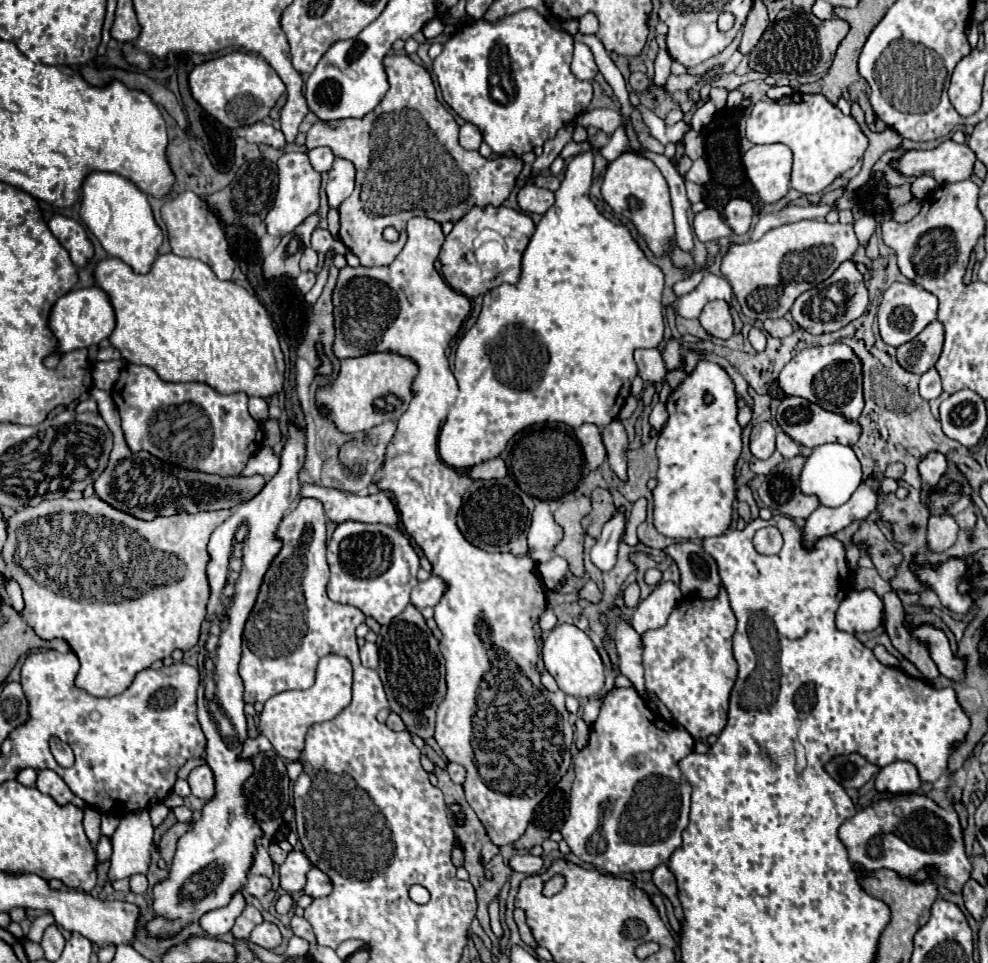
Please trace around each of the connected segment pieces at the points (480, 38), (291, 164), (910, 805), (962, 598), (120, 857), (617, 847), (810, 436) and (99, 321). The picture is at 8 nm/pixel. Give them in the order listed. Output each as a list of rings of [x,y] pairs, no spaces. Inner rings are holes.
[[[524,9],[506,15],[498,21],[478,19],[458,31],[444,51],[434,59],[434,73],[440,83],[444,101],[468,123],[474,123],[494,155],[522,155],[534,147],[542,147],[560,127],[582,115],[592,101],[592,83],[580,81],[570,71],[574,39],[560,29],[554,29],[544,15],[534,9]]]
[[[284,153],[278,159],[278,193],[274,199],[274,207],[266,215],[266,229],[272,237],[284,237],[292,233],[298,225],[304,223],[306,217],[318,211],[320,205],[320,173],[316,173],[304,153]]]
[[[910,793],[882,799],[846,819],[838,829],[838,837],[848,851],[850,863],[860,869],[890,869],[914,883],[928,881],[928,869],[934,869],[934,881],[942,879],[950,893],[962,893],[964,883],[970,879],[972,863],[964,851],[958,813],[942,809],[926,795]]]
[[[950,559],[942,563],[938,569],[932,569],[930,565],[920,569],[920,579],[928,583],[934,593],[940,597],[942,605],[950,609],[952,613],[968,613],[972,607],[972,599],[968,595],[958,593],[958,577],[962,577],[966,571],[966,563],[960,559]]]
[[[148,811],[130,813],[120,819],[112,837],[112,859],[108,881],[124,879],[134,873],[148,873],[152,855],[154,827]]]
[[[636,689],[608,691],[600,715],[590,727],[586,747],[574,757],[576,779],[572,783],[570,815],[560,831],[570,851],[584,863],[592,863],[596,869],[610,875],[654,871],[658,865],[666,863],[680,847],[680,835],[688,825],[692,787],[682,777],[678,761],[692,753],[692,749],[692,735],[684,727],[672,725],[650,711]]]
[[[784,397],[776,411],[776,423],[782,431],[786,431],[796,443],[804,447],[816,447],[824,441],[840,441],[842,445],[854,445],[862,433],[862,427],[858,421],[850,421],[840,413],[826,411],[820,405],[814,405],[802,397]]]
[[[88,287],[88,289],[78,289],[78,291],[70,291],[70,293],[62,295],[52,305],[52,311],[48,317],[48,327],[58,341],[58,347],[54,349],[54,353],[44,357],[44,365],[52,369],[58,365],[58,361],[64,353],[70,353],[70,351],[82,349],[82,347],[98,345],[102,339],[110,337],[110,333],[114,331],[114,325],[116,325],[114,309],[112,309],[112,305],[102,289]]]

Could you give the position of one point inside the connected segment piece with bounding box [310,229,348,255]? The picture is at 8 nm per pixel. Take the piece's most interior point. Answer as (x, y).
(321, 239)

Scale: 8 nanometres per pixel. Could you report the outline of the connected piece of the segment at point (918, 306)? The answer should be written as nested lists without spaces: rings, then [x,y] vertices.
[[[892,283],[882,295],[878,311],[878,325],[884,343],[900,347],[902,343],[912,341],[930,321],[936,319],[936,311],[938,311],[938,299],[926,289],[910,283]]]

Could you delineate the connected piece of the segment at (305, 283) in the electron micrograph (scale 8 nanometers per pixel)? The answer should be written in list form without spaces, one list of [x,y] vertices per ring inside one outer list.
[[[300,273],[298,279],[296,279],[296,287],[300,289],[302,295],[306,295],[314,287],[314,281],[316,281],[314,273]]]

